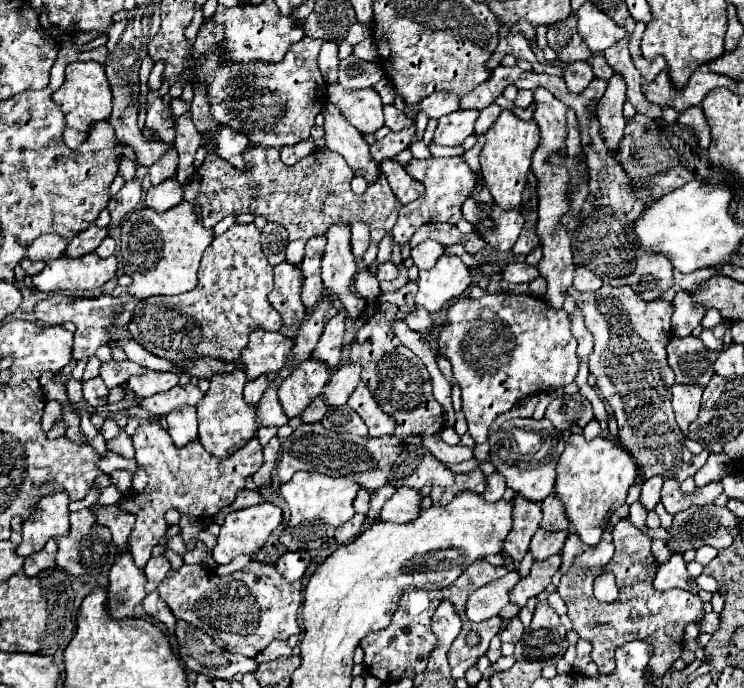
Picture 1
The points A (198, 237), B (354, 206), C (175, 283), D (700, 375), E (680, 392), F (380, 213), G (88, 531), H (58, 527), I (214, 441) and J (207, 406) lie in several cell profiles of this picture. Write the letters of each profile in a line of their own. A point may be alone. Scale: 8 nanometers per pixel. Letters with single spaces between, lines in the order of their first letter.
A C
B F
D
E
G
H
I J

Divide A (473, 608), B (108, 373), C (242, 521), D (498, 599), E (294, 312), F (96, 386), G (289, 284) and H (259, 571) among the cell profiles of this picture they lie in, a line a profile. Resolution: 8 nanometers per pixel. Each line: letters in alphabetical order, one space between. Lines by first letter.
A D
B
C
E G
F
H

